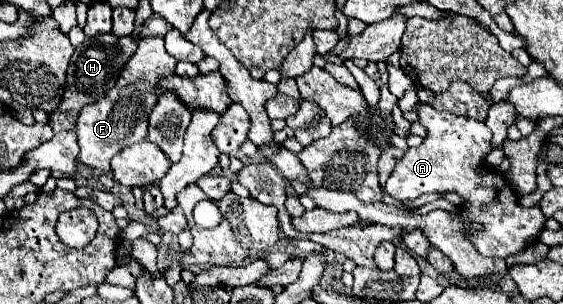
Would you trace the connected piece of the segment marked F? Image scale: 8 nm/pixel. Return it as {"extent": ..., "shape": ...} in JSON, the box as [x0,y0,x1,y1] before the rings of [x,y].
{"extent":[77,37,177,173],"shape":[[[143,37],[137,43],[137,51],[123,67],[115,87],[101,101],[87,105],[77,119],[79,135],[79,161],[101,173],[109,173],[109,161],[125,147],[147,139],[149,113],[159,101],[159,79],[175,75],[177,61],[165,51],[163,37]]]}

